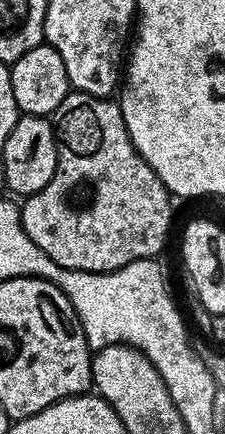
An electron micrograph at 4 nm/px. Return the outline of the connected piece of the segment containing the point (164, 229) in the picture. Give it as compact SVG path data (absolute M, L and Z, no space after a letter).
M71 90L63 98L63 102L59 102L57 107L55 131L57 134L57 169L55 174L51 178L51 182L47 182L47 186L43 186L43 190L39 190L35 195L28 197L20 205L23 230L31 238L31 242L35 242L35 246L39 246L39 250L43 250L43 254L47 254L47 258L54 260L60 268L70 268L76 272L114 272L115 269L127 266L136 260L160 257L160 252L165 248L165 235L169 232L169 200L171 201L171 193L131 142L125 119L121 113L120 103L113 98L92 96L86 92Z

